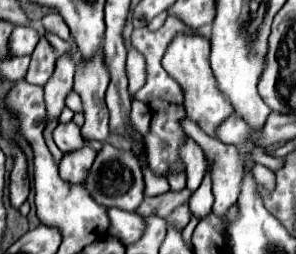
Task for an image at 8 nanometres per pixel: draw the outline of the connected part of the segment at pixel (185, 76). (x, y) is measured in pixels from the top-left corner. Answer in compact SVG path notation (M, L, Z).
M180 35L176 37L164 59L162 65L168 71L170 77L174 77L182 89L184 89L184 99L186 99L186 111L188 117L210 137L216 137L216 129L220 123L224 123L234 109L230 107L230 103L226 103L226 99L222 99L222 93L218 91L218 85L214 83L214 73L210 71L210 61L208 55L210 53L210 41L204 35Z

